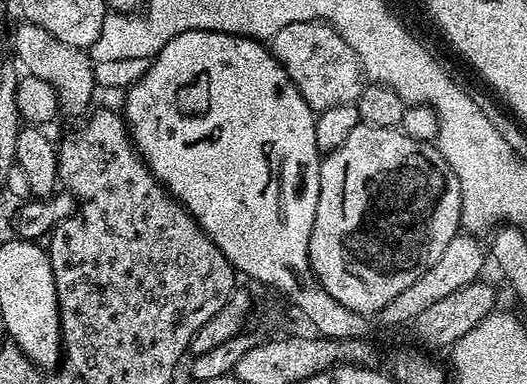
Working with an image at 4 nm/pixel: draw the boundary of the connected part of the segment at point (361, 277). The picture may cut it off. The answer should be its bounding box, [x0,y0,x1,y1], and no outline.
[309,124,463,316]

